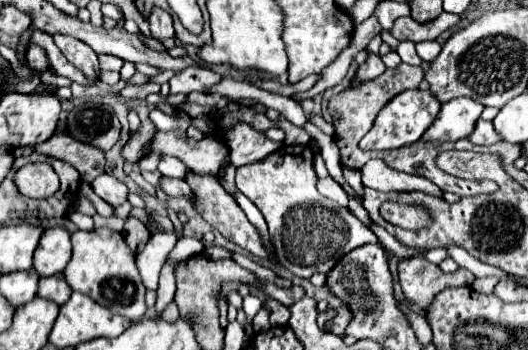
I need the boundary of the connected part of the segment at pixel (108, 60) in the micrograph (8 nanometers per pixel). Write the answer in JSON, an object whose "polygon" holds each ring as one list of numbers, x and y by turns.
{"polygon":[[101,55,99,61,101,61,101,69,103,69,103,71,105,71,105,69,109,69,109,71,119,71,119,69,123,67,123,61,121,61,119,57,115,57,115,55]]}

